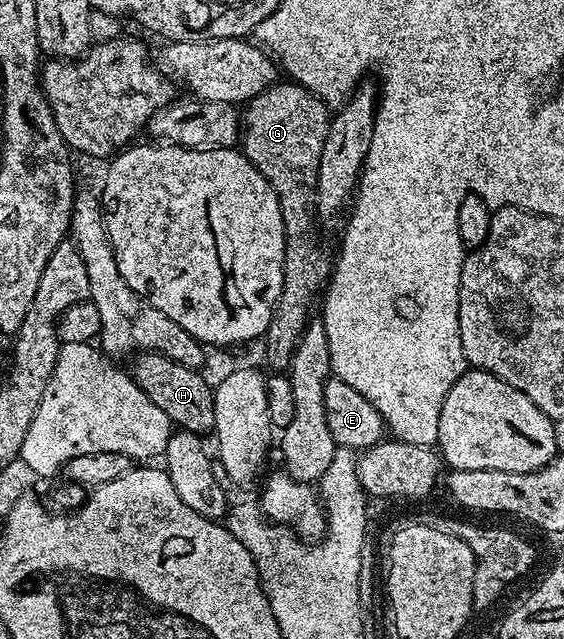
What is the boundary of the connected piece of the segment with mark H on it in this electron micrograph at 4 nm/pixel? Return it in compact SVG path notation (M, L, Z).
M152 351L139 353L132 375L139 387L154 401L154 404L166 412L175 427L190 431L191 434L211 433L215 426L214 390L211 383L200 374L201 371L182 365L164 354Z

